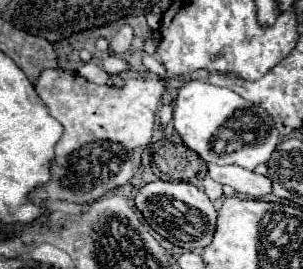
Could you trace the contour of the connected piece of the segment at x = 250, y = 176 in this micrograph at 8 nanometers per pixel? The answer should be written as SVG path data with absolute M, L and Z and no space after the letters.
M208 164L208 176L220 184L232 186L236 192L246 194L250 198L262 198L272 192L272 184L268 176L258 176L234 164L226 164L226 166Z

